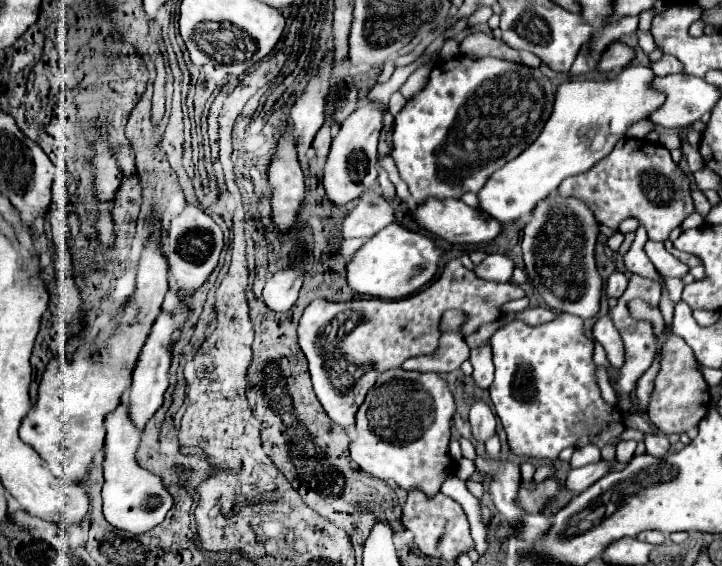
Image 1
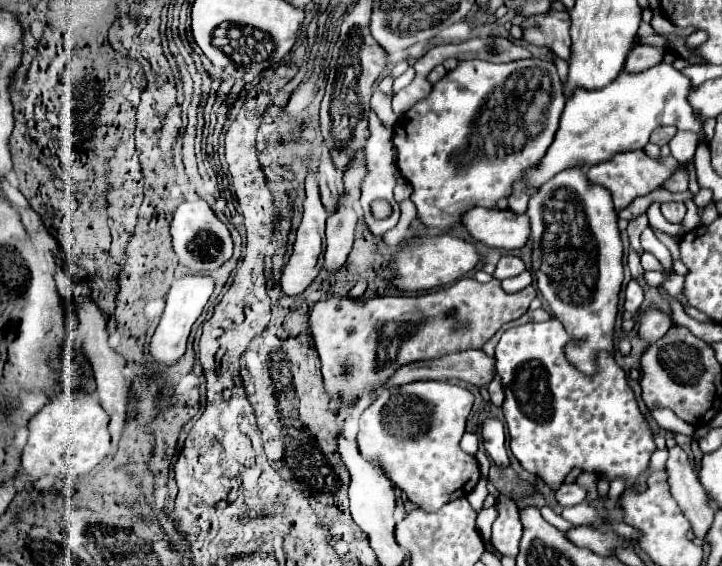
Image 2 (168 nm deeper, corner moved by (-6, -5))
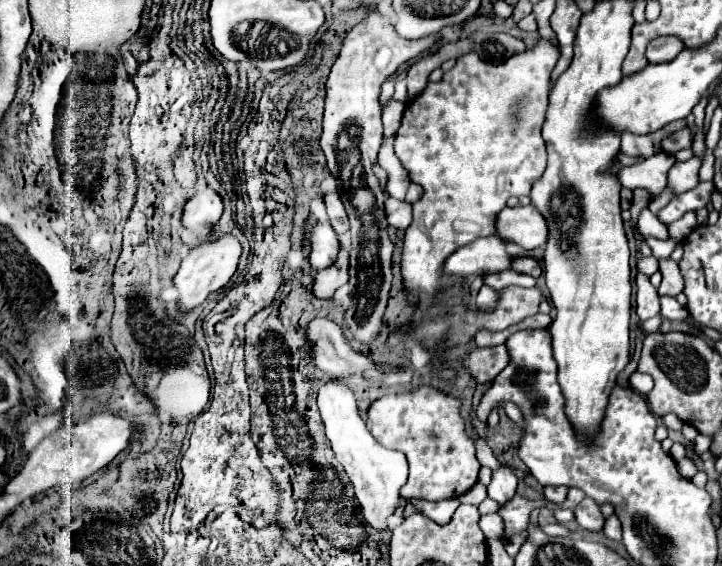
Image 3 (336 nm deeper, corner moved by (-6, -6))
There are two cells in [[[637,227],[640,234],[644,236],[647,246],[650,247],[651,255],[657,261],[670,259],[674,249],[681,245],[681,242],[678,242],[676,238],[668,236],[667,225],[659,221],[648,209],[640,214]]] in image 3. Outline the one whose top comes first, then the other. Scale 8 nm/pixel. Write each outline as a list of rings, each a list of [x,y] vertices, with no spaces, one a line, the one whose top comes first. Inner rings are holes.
[[[645,209],[640,214],[640,217],[637,221],[638,230],[640,230],[640,234],[646,237],[657,238],[657,240],[667,240],[668,236],[668,228],[667,225],[659,221],[659,219],[654,216],[648,209]]]
[[[646,237],[646,244],[650,247],[651,255],[656,258],[657,261],[670,259],[670,256],[673,254],[674,249],[678,245],[681,245],[681,242],[676,240],[676,238],[667,238],[667,240],[659,241],[657,238]]]

